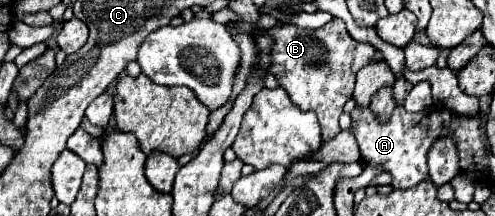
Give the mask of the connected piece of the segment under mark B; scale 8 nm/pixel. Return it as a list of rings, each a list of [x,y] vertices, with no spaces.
[[[334,19],[320,29],[300,29],[296,25],[284,25],[272,29],[274,49],[270,73],[278,79],[280,87],[290,99],[304,111],[314,111],[322,129],[322,143],[330,141],[338,131],[338,117],[344,103],[352,97],[356,73],[372,61],[376,49],[368,43],[354,41],[342,19]]]

